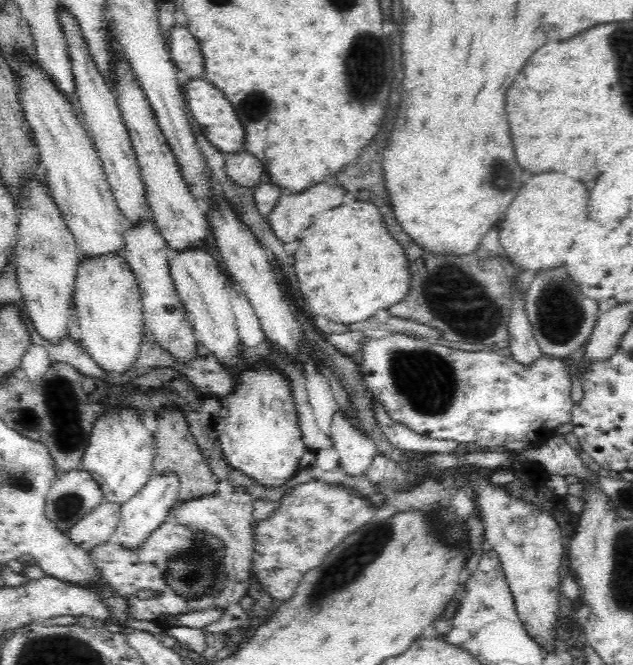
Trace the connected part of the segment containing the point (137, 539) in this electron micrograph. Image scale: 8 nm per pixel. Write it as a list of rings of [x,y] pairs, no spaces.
[[[152,474],[138,494],[121,504],[120,522],[111,540],[124,547],[137,547],[144,542],[153,530],[166,522],[172,508],[179,502],[179,488],[180,480],[176,474]]]

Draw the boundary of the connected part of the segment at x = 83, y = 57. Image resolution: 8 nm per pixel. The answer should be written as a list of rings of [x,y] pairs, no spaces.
[[[60,6],[59,21],[67,42],[67,54],[71,60],[73,81],[76,85],[75,106],[93,139],[119,209],[126,215],[130,224],[137,225],[142,219],[146,219],[146,216],[150,216],[150,210],[145,197],[145,184],[141,177],[140,167],[116,95],[110,85],[104,81],[102,73],[98,71],[76,17],[66,7]]]

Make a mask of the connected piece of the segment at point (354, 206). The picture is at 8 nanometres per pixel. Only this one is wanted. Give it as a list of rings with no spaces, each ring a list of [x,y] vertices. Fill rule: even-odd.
[[[360,200],[316,218],[300,238],[294,266],[300,292],[310,310],[342,324],[366,320],[378,310],[404,300],[412,282],[404,248],[390,238],[380,210]]]

